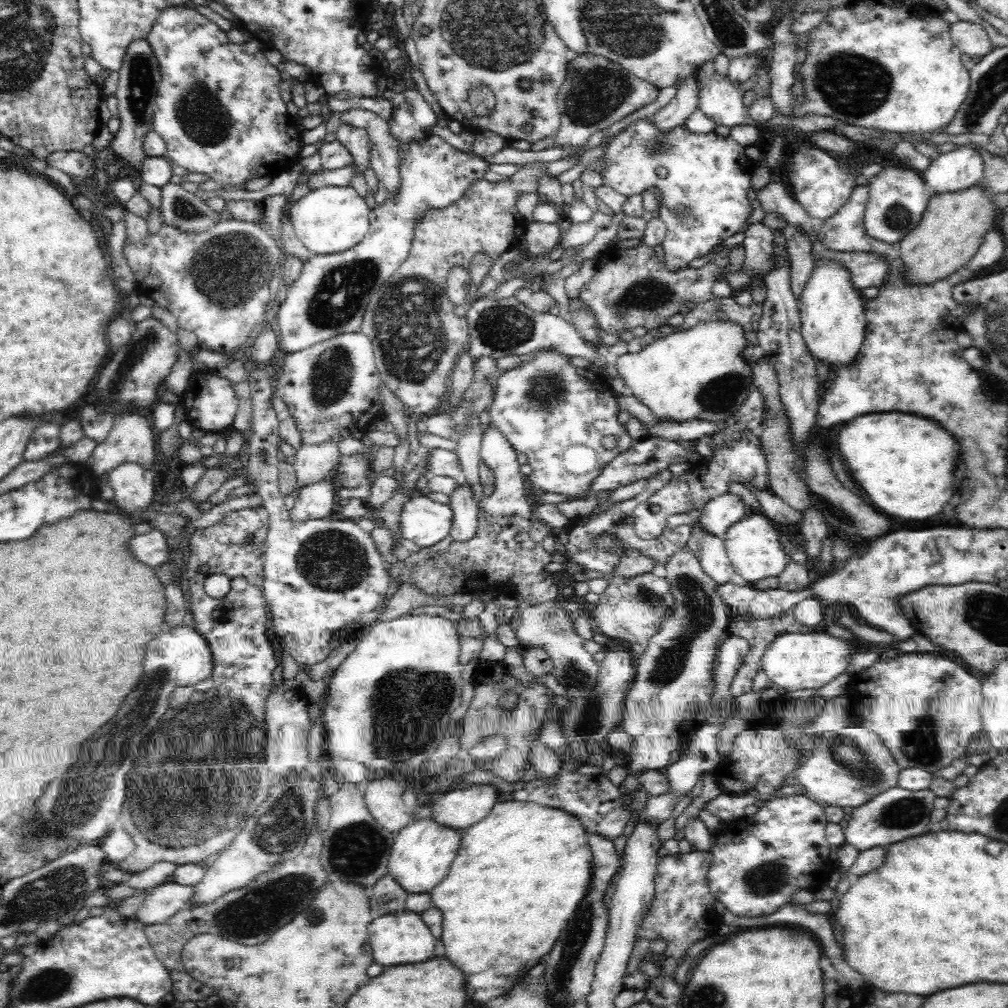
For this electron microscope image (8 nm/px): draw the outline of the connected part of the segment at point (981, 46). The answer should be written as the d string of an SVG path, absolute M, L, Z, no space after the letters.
M966 20L951 24L951 40L962 53L968 54L971 58L974 56L983 57L993 47L983 26Z

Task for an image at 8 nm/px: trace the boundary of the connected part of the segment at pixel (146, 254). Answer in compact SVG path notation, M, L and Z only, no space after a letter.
M234 218L218 220L218 224L210 226L206 232L200 232L200 234L188 234L183 230L168 226L164 221L161 229L155 235L147 234L146 239L136 245L124 244L124 255L128 260L128 265L132 268L132 273L134 273L136 289L138 292L152 298L155 303L154 306L162 307L163 309L170 311L170 313L176 317L180 330L184 329L196 334L200 346L203 346L208 350L214 350L214 352L220 352L220 354L232 354L236 350L243 349L246 340L248 340L248 336L250 336L250 332L252 332L252 328L254 328L256 324L260 324L260 321L265 318L265 313L267 312L268 304L270 302L270 291L268 286L272 280L276 265L281 258L280 248L278 248L276 242L260 225L258 225L258 223L246 222Z

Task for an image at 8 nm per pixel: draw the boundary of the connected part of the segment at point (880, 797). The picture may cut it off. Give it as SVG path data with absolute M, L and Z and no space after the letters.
M898 786L874 796L851 812L848 826L844 829L845 844L852 844L860 852L875 846L886 848L900 840L928 832L930 813L936 798L936 794L929 789L911 792Z

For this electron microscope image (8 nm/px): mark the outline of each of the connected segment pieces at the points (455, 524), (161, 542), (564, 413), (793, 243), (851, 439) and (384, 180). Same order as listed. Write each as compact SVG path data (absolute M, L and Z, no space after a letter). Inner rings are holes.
M461 479L449 494L449 505L453 512L450 536L454 541L466 542L478 530L478 501L474 499L470 487Z
M151 527L147 533L132 537L127 547L134 558L153 569L169 560L168 545L158 527Z
M540 350L519 355L521 365L506 370L497 383L494 402L488 408L491 424L497 428L516 452L526 454L532 473L526 476L529 488L538 493L554 492L566 494L568 498L589 496L592 482L600 476L605 466L624 450L630 448L630 435L618 423L619 408L615 393L607 379L586 368L568 363L565 354L555 350ZM604 436L614 436L616 447L606 449L602 445Z
M785 225L781 229L788 248L791 265L790 285L794 298L800 302L800 296L816 266L812 259L813 245L811 234L798 230L795 226Z
M880 412L865 414L848 421L838 434L839 450L850 470L849 475L860 487L863 498L884 514L902 520L926 520L936 516L944 504L956 494L956 460L960 456L960 444L934 420L920 418L902 412Z
M350 110L341 113L341 122L363 128L370 139L370 166L389 198L396 196L400 186L399 144L389 134L389 122L369 110Z

